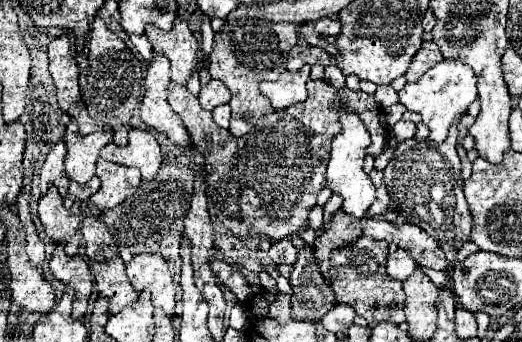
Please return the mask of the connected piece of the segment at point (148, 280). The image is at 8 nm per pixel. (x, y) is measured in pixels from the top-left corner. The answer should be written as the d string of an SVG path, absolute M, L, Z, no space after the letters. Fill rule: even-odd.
M136 254L126 264L128 278L136 290L150 290L152 304L164 308L168 316L174 314L174 284L170 284L170 270L160 254Z

